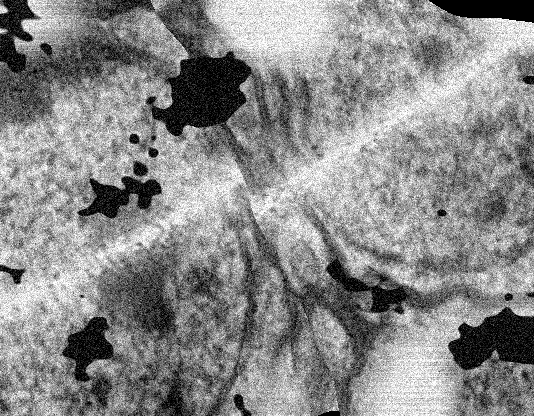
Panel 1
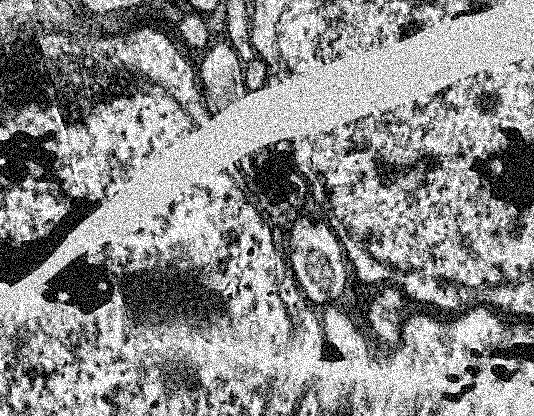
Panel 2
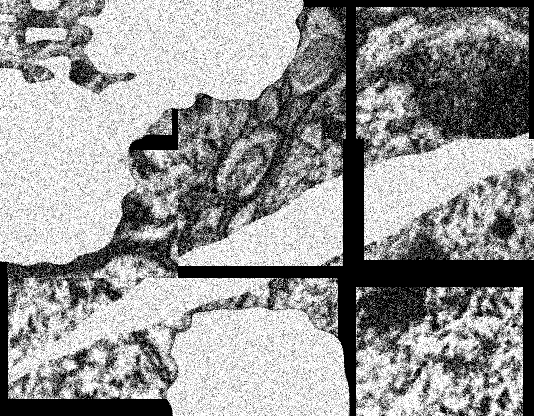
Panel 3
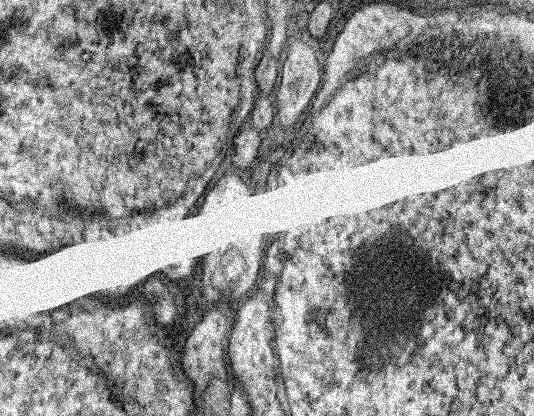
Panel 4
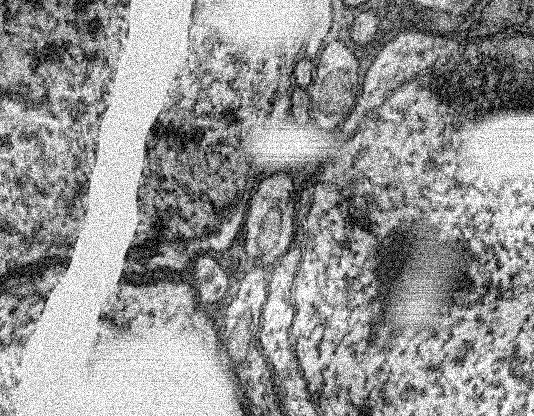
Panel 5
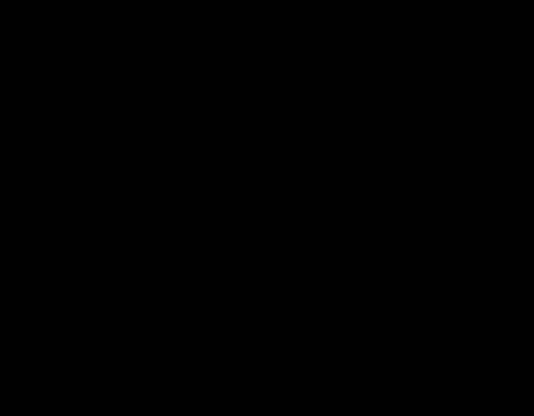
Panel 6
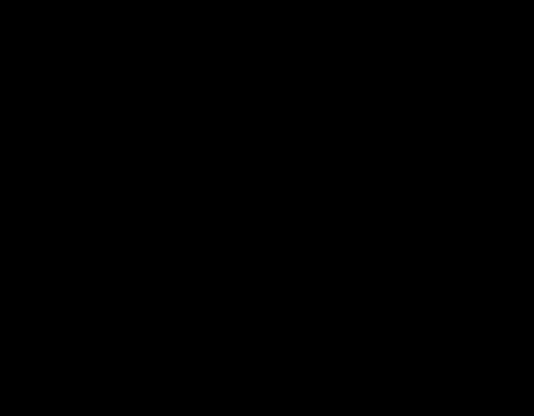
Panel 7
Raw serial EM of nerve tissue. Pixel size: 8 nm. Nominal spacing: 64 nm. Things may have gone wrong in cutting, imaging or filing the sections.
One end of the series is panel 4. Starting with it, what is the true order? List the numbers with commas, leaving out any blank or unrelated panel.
4, 1, 2, 5, 3

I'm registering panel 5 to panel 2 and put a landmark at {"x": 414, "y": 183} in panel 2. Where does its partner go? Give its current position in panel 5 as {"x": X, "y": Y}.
{"x": 165, "y": 148}

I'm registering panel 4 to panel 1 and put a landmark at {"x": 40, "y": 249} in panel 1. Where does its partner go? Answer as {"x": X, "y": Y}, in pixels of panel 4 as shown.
{"x": 498, "y": 285}

